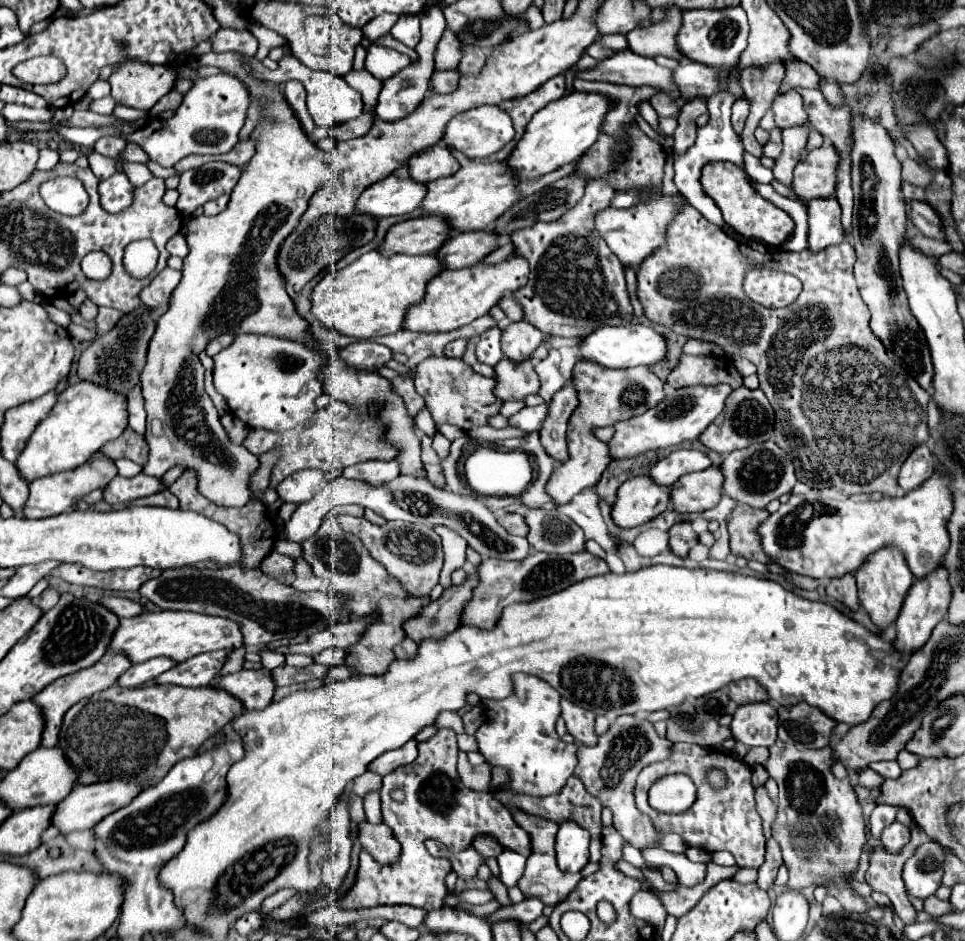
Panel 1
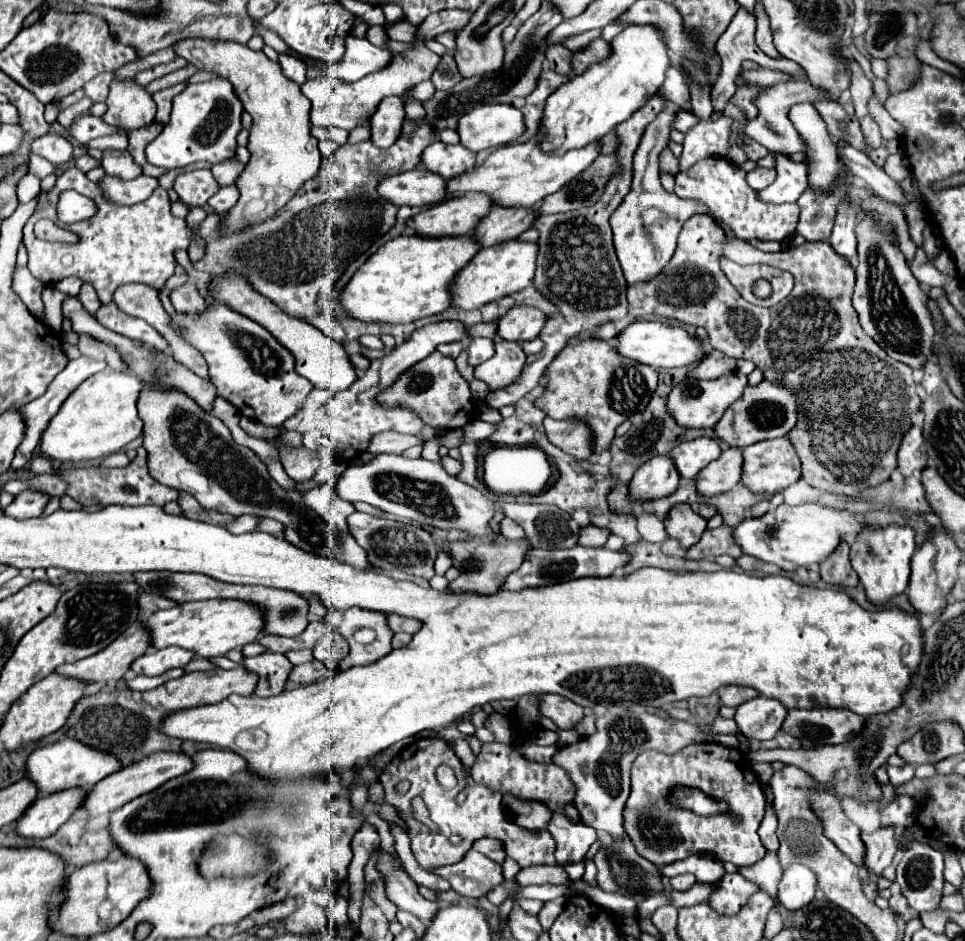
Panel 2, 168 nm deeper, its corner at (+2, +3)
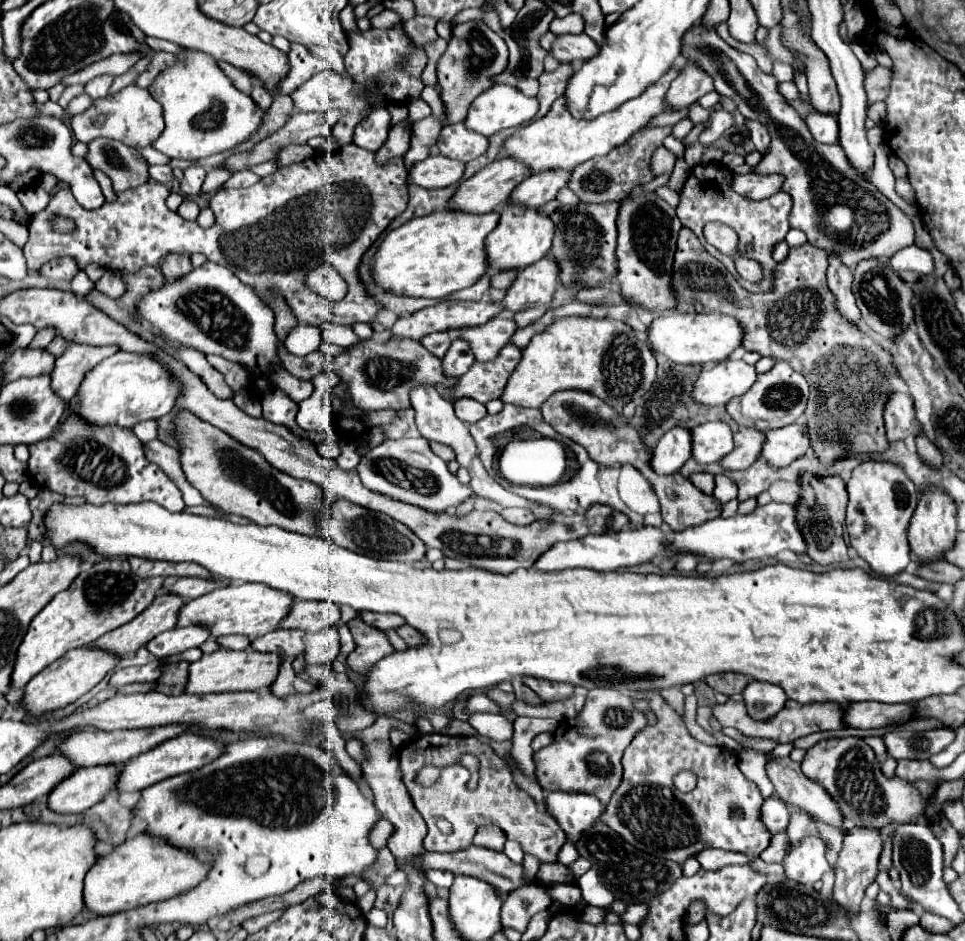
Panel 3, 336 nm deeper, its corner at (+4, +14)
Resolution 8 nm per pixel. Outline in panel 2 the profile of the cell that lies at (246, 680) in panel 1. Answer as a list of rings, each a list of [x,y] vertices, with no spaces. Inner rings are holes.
[[[261,653],[243,661],[245,667],[259,675],[259,683],[255,689],[257,697],[273,697],[285,691],[285,683],[289,677],[289,669],[293,669],[291,661],[281,653]]]

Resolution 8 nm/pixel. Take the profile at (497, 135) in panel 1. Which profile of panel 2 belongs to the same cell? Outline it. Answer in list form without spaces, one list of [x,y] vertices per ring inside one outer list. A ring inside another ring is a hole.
[[[481,105],[459,119],[457,133],[469,151],[501,147],[525,133],[523,113],[513,105]]]

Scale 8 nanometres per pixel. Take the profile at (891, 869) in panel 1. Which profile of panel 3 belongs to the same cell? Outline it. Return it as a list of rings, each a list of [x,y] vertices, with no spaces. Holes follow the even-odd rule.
[[[775,758],[767,762],[769,780],[775,786],[777,796],[785,804],[799,806],[815,820],[831,824],[843,832],[843,814],[833,802],[833,798],[823,790],[821,784],[815,784],[811,778],[805,778],[799,764],[791,758]]]

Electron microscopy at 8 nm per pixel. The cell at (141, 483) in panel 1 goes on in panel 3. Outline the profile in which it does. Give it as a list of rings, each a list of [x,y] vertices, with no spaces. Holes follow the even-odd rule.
[[[71,400],[71,412],[63,424],[57,426],[51,438],[29,446],[29,476],[41,488],[65,496],[85,496],[89,504],[103,502],[143,502],[151,500],[165,506],[171,512],[185,508],[181,490],[177,484],[153,462],[149,462],[141,450],[141,442],[131,430],[91,430],[75,418],[75,400]]]

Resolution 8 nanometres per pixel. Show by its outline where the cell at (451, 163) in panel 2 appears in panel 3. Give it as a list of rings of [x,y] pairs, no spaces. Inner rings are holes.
[[[463,122],[443,126],[443,130],[437,138],[439,154],[459,160],[459,162],[469,162],[469,160],[481,156],[487,150],[487,144],[489,142],[483,134],[475,134],[475,132],[467,130]]]

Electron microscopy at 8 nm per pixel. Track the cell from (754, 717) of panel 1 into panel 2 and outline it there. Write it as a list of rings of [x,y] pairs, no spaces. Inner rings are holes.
[[[755,697],[737,707],[735,721],[739,731],[751,739],[773,739],[781,729],[789,709],[781,705],[781,701],[773,701],[767,697]]]

